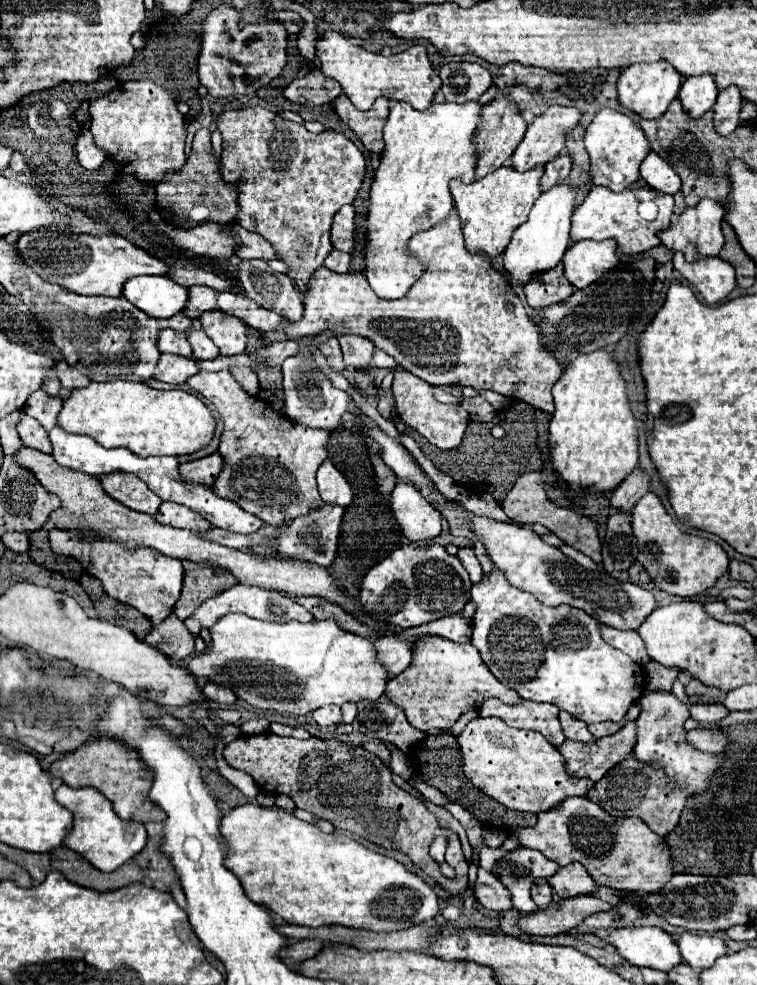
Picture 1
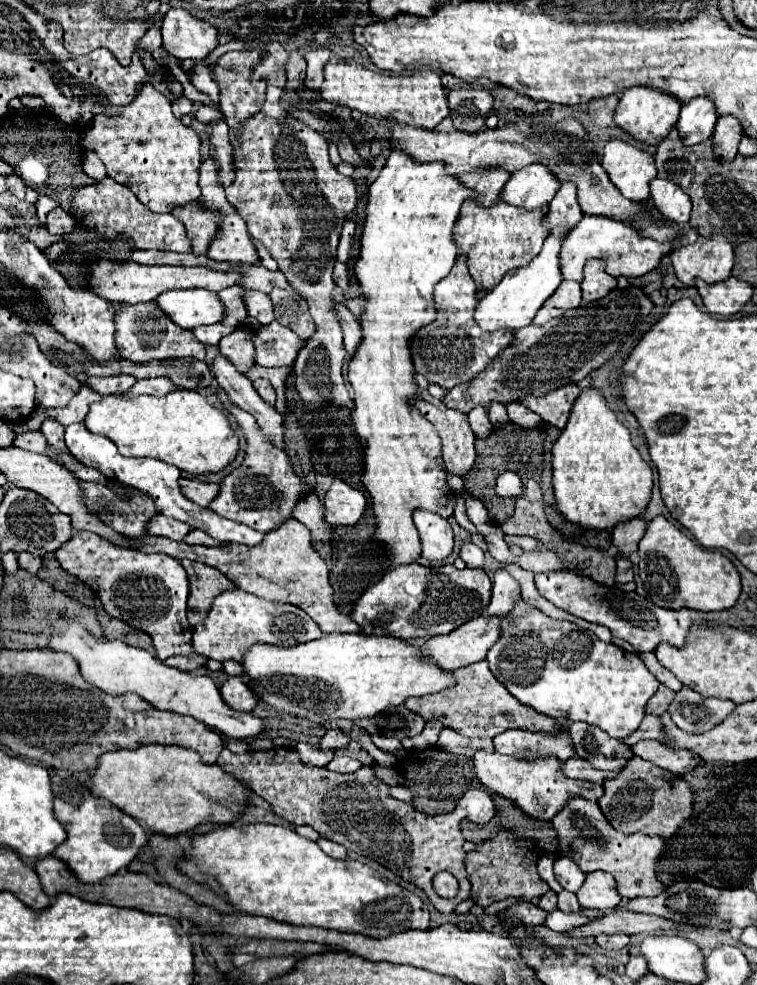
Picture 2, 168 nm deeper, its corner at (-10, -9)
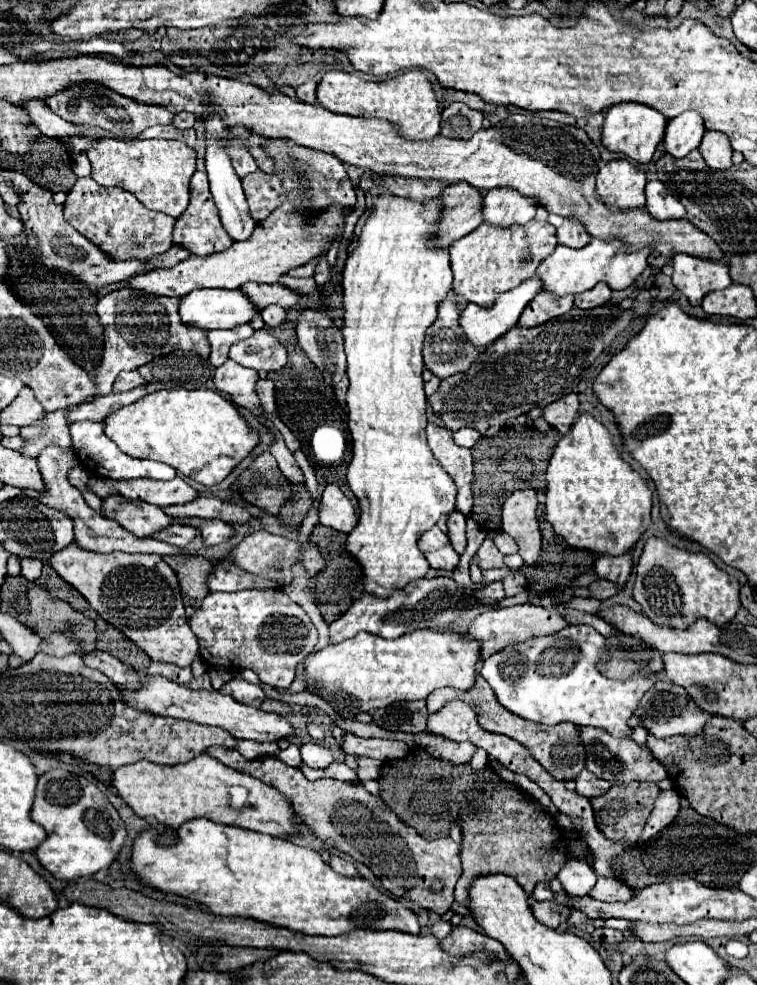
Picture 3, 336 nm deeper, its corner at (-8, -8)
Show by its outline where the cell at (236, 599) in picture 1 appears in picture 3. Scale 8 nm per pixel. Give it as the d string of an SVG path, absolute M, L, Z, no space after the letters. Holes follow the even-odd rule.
M282 591L210 593L188 623L198 637L202 661L210 667L252 669L262 683L272 687L288 687L294 681L296 665L318 643L318 631L306 611Z

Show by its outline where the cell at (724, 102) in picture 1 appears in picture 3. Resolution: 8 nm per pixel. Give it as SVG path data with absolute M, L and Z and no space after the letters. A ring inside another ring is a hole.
M706 131L698 149L702 151L702 157L708 163L708 167L712 169L732 167L732 147L730 147L730 139L726 133Z

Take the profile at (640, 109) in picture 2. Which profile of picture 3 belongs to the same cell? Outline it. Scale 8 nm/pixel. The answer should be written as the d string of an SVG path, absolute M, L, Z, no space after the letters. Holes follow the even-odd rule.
M616 103L606 111L604 129L602 129L602 145L610 151L624 153L628 159L634 159L638 163L648 163L664 139L668 119L656 111L654 107L648 107L644 103Z

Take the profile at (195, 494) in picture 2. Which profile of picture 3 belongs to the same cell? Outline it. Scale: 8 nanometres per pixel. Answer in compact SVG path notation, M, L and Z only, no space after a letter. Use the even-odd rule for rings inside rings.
M92 477L90 485L92 491L100 497L108 497L112 491L120 491L128 495L128 499L142 499L146 503L168 507L168 505L184 505L198 499L198 491L190 487L184 479L176 477L172 481L152 481L152 479L132 479L132 481L114 481L114 479L100 479Z

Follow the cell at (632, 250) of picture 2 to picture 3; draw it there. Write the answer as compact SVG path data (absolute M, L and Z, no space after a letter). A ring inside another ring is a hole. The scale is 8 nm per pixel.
M592 237L590 243L582 249L568 249L564 245L558 245L554 253L540 263L538 275L540 279L544 279L544 291L552 291L558 297L568 293L572 295L582 293L586 289L592 289L600 281L608 283L610 289L626 289L648 267L648 257L650 257L648 247L640 251L628 251L628 245L616 237L612 239Z

